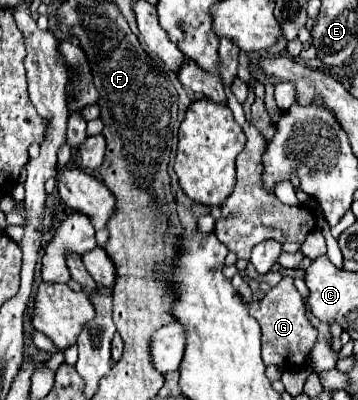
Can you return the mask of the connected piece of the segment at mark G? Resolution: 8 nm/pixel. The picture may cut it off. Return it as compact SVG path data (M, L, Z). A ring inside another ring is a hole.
M285 277L275 287L271 287L259 303L251 301L249 311L259 321L261 331L263 331L263 361L265 361L265 365L275 365L275 361L281 361L283 367L305 365L305 361L311 353L311 347L317 339L317 329L309 321L305 303L299 297L299 291L295 289L291 277Z

